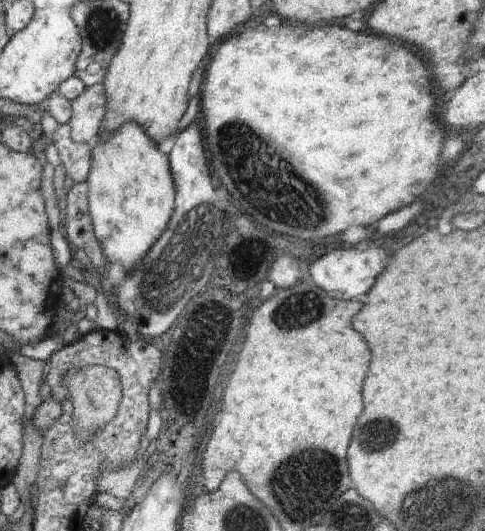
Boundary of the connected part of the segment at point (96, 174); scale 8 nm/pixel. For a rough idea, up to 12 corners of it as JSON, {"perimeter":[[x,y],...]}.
{"perimeter":[[136,122],[90,142],[104,257],[136,268],[166,230],[169,160]]}

